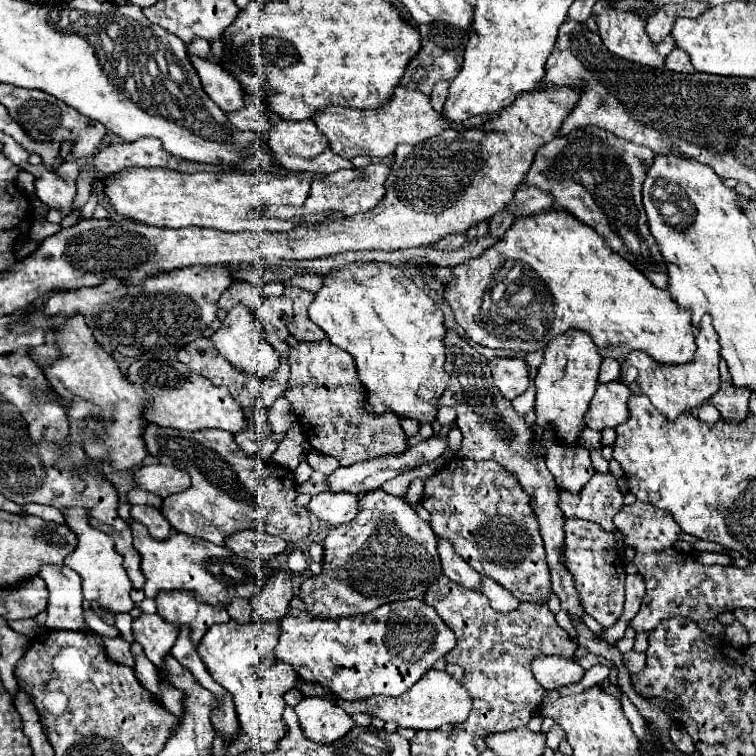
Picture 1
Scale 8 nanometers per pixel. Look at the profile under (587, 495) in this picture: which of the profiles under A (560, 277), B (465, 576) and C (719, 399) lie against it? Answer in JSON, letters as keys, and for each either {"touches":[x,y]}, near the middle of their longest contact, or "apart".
{"A":"apart","B":"apart","C":"apart"}

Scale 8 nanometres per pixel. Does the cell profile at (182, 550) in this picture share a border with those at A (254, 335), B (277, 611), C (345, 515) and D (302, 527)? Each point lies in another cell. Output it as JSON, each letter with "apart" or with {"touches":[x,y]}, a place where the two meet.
{"A":"apart","B":{"touches":[262,586]},"C":"apart","D":{"touches":[197,537]}}

